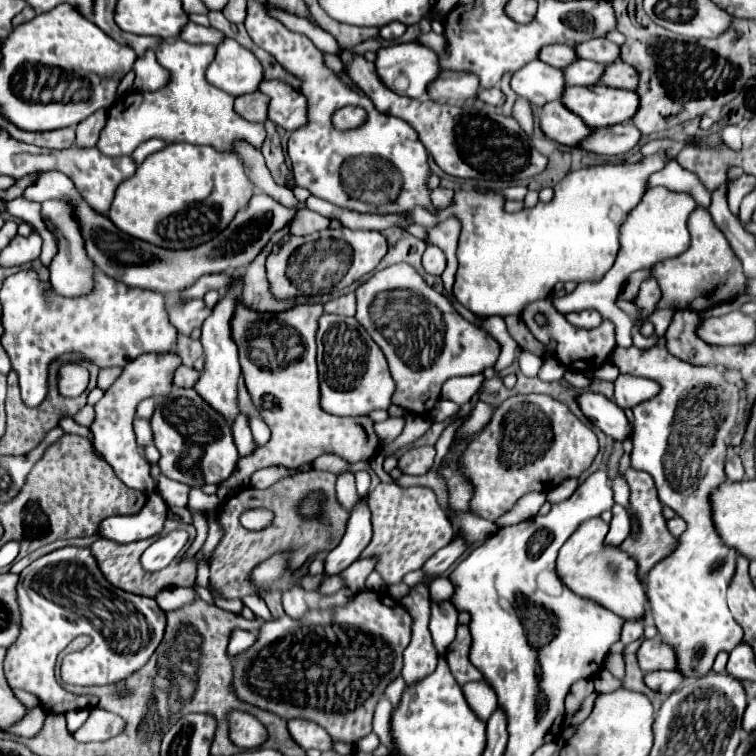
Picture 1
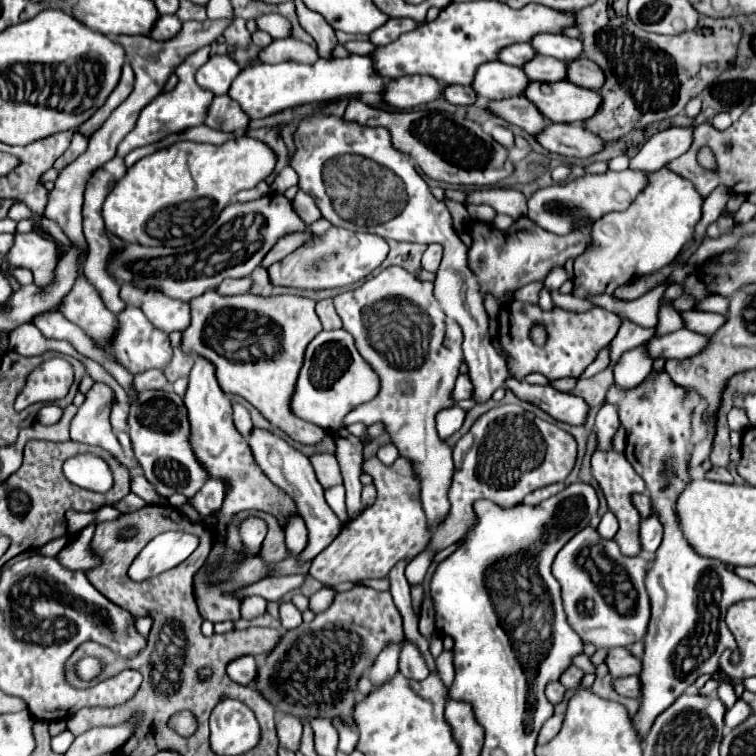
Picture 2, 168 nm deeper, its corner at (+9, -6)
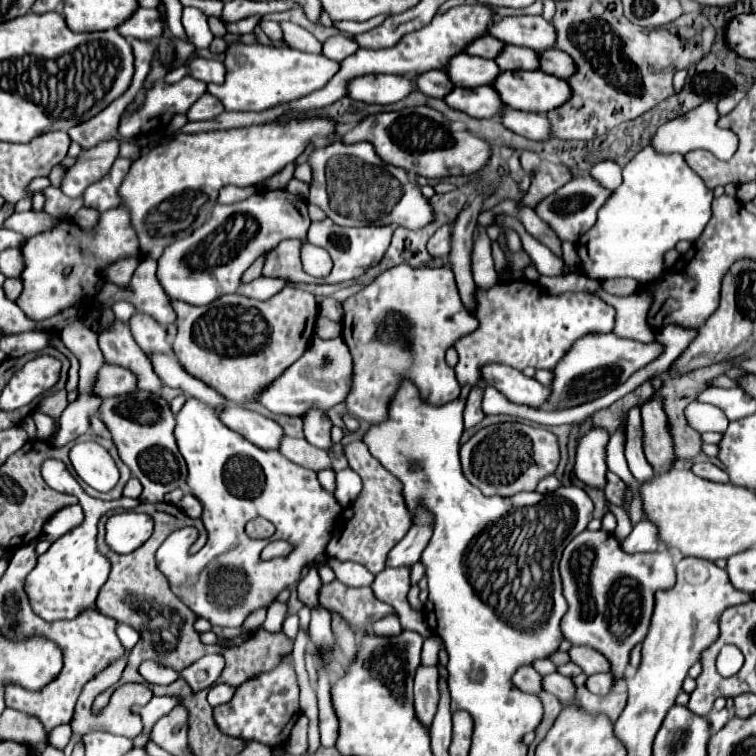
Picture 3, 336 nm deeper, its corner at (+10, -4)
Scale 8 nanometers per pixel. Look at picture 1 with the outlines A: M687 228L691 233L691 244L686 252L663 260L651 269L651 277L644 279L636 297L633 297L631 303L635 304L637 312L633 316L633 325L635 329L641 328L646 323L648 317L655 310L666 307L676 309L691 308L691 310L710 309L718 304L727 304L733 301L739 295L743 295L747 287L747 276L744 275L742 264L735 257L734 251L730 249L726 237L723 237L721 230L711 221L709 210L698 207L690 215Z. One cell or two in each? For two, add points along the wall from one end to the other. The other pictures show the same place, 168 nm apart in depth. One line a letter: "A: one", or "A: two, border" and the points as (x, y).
A: two, border (651, 277), (661, 289), (661, 297), (656, 305), (657, 308)

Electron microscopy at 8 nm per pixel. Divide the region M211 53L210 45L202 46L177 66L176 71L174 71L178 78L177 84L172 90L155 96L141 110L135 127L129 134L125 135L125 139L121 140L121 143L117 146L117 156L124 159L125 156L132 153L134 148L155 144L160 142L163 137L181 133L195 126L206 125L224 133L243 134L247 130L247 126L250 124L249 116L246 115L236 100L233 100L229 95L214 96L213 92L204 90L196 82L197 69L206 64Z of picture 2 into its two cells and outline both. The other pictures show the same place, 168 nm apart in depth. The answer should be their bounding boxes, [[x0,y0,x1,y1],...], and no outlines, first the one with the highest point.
[[116,45,214,158],[205,95,250,134]]

